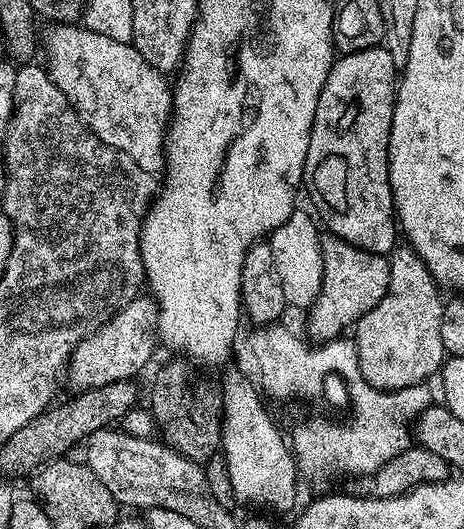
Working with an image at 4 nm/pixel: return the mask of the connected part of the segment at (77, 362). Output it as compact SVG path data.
M139 295L129 301L123 309L114 314L112 320L101 325L95 333L90 333L75 349L68 366L68 381L74 391L83 391L94 387L104 387L108 383L129 381L137 378L137 373L154 357L156 334L158 332L158 307L149 296Z

